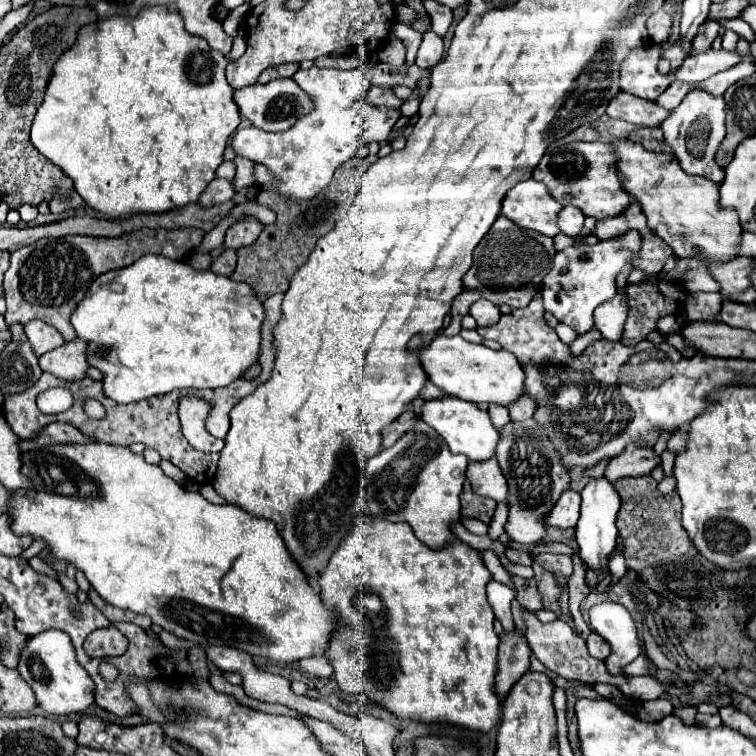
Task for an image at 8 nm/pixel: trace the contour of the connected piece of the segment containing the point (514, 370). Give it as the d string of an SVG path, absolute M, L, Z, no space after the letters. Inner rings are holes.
M438 333L424 349L420 347L420 361L428 379L438 389L442 389L446 395L454 395L470 403L496 403L508 407L526 393L524 371L510 351L494 351L484 345L468 343L460 335L446 337Z

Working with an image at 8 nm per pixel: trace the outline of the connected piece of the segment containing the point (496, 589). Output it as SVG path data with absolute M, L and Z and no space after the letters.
M492 579L486 587L486 593L488 593L488 601L496 613L496 619L502 623L504 631L514 631L516 625L514 625L514 619L510 613L510 603L514 599L514 591Z

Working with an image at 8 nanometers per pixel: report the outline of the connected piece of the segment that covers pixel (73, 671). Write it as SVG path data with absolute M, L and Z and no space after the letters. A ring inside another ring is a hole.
M50 629L30 637L22 651L18 673L32 687L38 707L48 715L82 715L94 705L94 681L82 669L82 665L78 665L72 641L62 631Z

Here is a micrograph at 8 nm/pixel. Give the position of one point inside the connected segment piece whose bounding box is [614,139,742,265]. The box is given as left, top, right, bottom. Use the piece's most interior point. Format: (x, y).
(683, 210)

